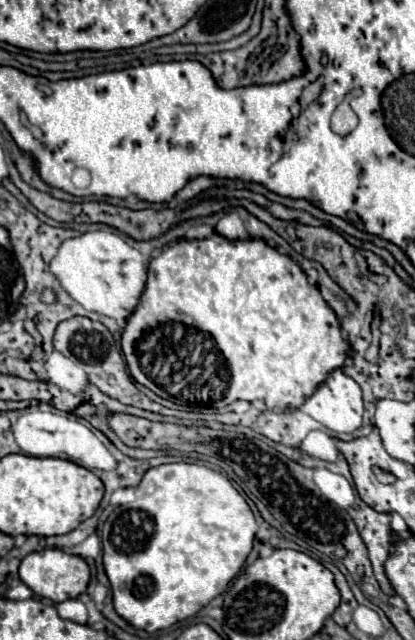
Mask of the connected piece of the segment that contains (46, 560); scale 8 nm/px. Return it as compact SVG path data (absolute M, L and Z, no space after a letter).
M46 548L42 552L28 554L20 564L20 580L40 598L48 598L54 604L64 602L68 598L78 598L82 592L86 592L86 586L90 582L90 568L80 556L64 554L60 548Z

